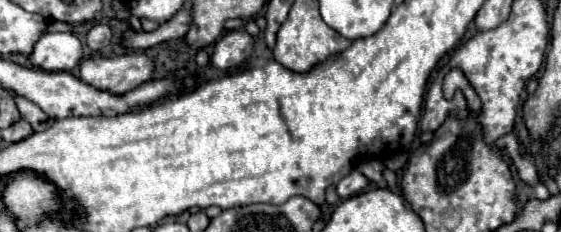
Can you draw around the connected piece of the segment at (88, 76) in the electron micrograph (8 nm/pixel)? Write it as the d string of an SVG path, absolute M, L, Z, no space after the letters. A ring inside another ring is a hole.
M126 53L120 57L90 57L80 63L80 79L110 93L126 93L154 73L154 61L144 53Z

